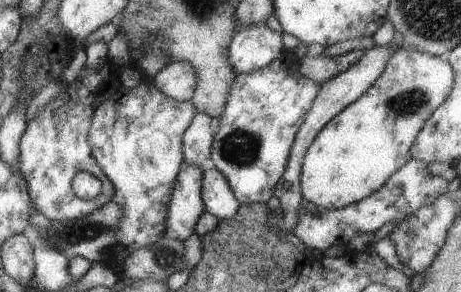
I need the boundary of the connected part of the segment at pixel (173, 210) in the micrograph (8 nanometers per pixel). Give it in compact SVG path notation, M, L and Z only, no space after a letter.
M182 164L168 204L167 233L165 237L183 242L196 233L200 216L206 211L201 198L204 171L199 167Z

